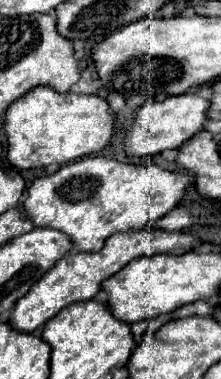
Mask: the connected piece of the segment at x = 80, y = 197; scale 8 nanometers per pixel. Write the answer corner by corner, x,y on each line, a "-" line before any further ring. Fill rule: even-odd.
86,156
72,164
62,166
56,174
36,178
30,184
30,188
26,190
24,210
26,210
28,220
36,228
54,228
54,230
64,232
70,238
74,250
98,252
104,246
108,236
112,236
116,232
142,230
148,222
160,220
166,212
170,212
180,202
180,198
190,182
194,182
194,176
160,170
158,166
134,166
134,164
122,164
112,158

